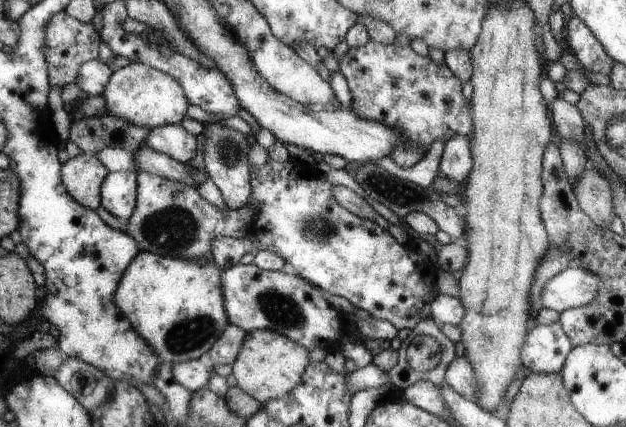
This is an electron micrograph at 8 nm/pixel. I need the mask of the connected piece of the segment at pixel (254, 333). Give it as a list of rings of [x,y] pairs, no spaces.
[[[251,330],[245,338],[239,357],[233,362],[232,374],[237,380],[237,387],[261,405],[292,394],[301,384],[301,378],[304,377],[310,361],[309,351],[291,338],[273,330]]]

